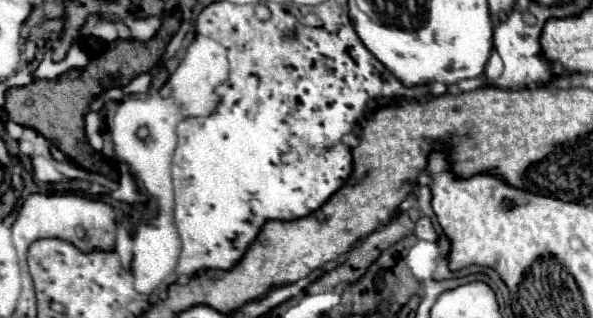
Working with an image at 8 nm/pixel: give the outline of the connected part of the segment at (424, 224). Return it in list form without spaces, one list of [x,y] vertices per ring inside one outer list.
[[[422,216],[418,222],[416,222],[416,228],[414,228],[414,234],[420,238],[420,240],[428,240],[428,242],[438,242],[438,234],[432,226],[432,220],[428,216]]]

